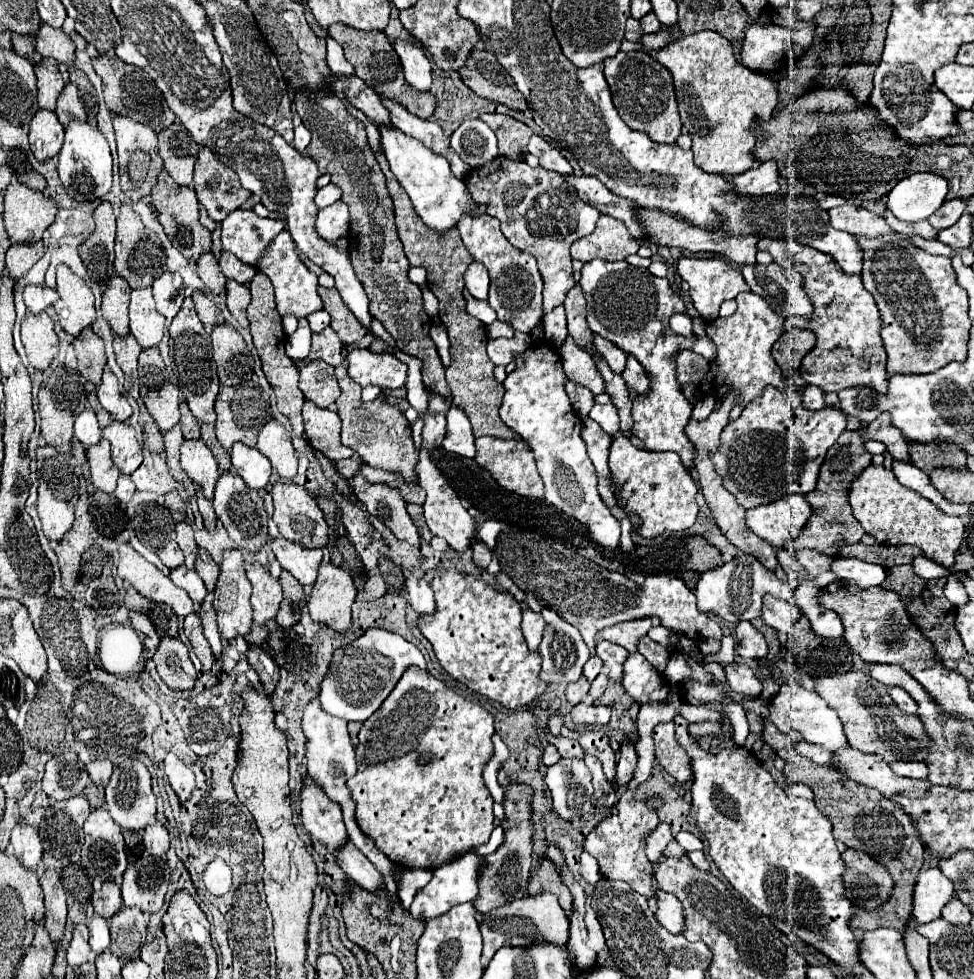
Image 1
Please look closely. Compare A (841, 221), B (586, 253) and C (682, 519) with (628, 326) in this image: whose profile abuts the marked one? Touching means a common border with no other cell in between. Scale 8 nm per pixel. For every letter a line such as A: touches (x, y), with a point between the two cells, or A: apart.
A: apart
B: touches (605, 260)
C: touches (678, 456)

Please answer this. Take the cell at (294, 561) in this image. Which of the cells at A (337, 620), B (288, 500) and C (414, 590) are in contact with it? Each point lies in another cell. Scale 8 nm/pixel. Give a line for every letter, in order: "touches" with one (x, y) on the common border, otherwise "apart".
A: touches (318, 573)
B: touches (299, 544)
C: apart

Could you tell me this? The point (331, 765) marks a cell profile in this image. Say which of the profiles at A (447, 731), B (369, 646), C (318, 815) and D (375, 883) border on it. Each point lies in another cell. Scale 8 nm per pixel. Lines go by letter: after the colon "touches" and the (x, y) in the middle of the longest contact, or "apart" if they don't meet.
A: touches (356, 819)
B: touches (328, 712)
C: touches (333, 801)
D: touches (365, 856)

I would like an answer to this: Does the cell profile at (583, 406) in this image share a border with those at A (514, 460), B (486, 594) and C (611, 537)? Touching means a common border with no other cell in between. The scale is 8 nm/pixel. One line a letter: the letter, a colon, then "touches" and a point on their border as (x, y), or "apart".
A: apart
B: apart
C: touches (570, 401)

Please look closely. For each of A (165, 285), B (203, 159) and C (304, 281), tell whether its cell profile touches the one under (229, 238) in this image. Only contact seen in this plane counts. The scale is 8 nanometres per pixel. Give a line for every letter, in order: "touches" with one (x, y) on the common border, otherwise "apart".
A: apart
B: touches (230, 212)
C: touches (268, 245)

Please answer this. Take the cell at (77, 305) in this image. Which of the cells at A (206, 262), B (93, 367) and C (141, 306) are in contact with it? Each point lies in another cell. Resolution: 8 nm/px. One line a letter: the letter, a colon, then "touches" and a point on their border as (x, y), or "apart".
A: apart
B: touches (82, 331)
C: apart

